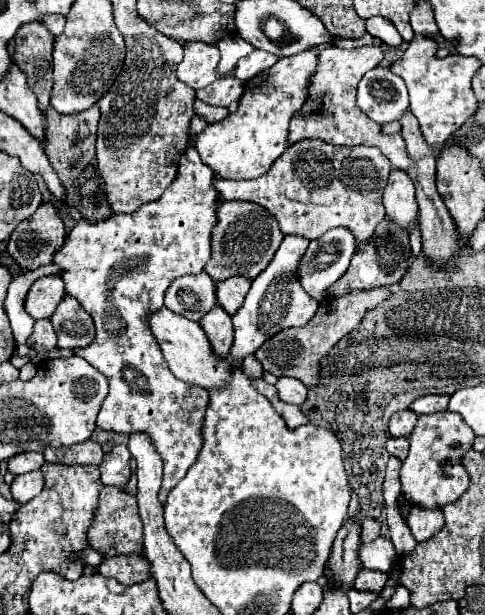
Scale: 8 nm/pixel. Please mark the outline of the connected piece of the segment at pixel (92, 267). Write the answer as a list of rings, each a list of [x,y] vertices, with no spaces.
[[[195,114],[189,124],[189,144],[179,160],[177,178],[171,182],[171,186],[163,192],[159,200],[147,202],[143,208],[139,208],[133,214],[111,214],[109,218],[99,222],[85,218],[79,220],[65,238],[63,248],[59,248],[59,252],[55,254],[55,262],[53,262],[63,270],[59,276],[65,282],[67,294],[79,300],[83,310],[95,322],[95,332],[97,332],[95,340],[85,348],[73,350],[73,354],[85,358],[109,380],[109,394],[99,410],[97,428],[115,430],[123,434],[143,430],[153,438],[165,462],[163,486],[159,492],[161,502],[167,500],[171,488],[175,488],[175,484],[187,474],[187,468],[195,464],[199,456],[199,448],[203,448],[203,436],[201,436],[203,412],[207,408],[207,396],[209,396],[205,388],[187,386],[179,378],[171,376],[171,370],[163,360],[163,352],[149,328],[149,318],[163,306],[163,294],[169,288],[169,284],[177,276],[195,274],[203,270],[203,266],[211,256],[211,228],[215,226],[215,204],[219,202],[219,194],[211,188],[215,174],[211,172],[209,166],[201,162],[195,148],[195,140],[203,132],[203,128],[207,128],[207,120]]]

